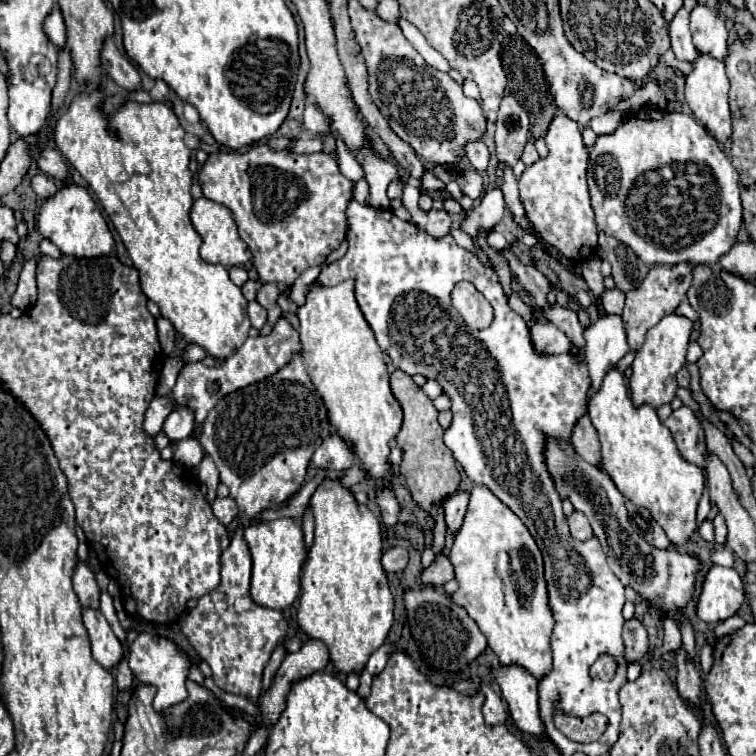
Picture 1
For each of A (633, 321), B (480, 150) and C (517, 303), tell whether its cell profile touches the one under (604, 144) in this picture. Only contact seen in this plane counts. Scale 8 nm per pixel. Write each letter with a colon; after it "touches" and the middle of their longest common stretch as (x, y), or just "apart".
A: touches (672, 264)
B: apart
C: apart

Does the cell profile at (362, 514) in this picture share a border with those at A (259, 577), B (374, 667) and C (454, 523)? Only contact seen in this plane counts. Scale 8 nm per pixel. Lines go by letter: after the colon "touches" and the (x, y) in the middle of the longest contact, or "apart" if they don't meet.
A: touches (300, 576)
B: touches (372, 653)
C: apart

